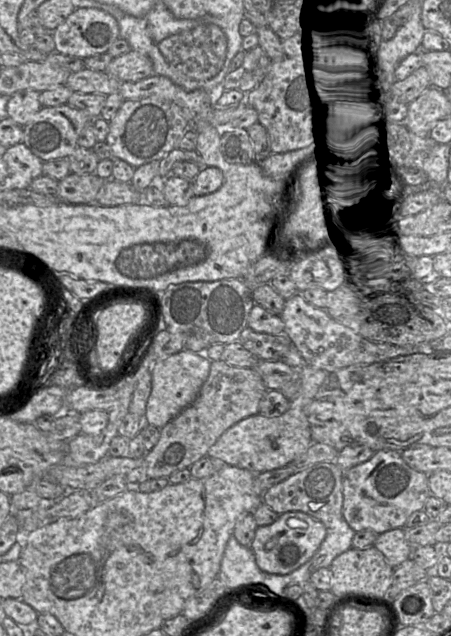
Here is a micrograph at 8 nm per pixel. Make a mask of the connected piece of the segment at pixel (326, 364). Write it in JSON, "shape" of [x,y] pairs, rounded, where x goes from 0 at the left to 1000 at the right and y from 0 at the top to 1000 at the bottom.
{"shape":[[[665,462],[634,472],[621,494],[630,525],[659,547],[678,575],[736,585],[780,574],[823,574],[882,560],[927,555],[927,546],[876,544],[816,536],[736,502],[718,486],[683,476]]]}

